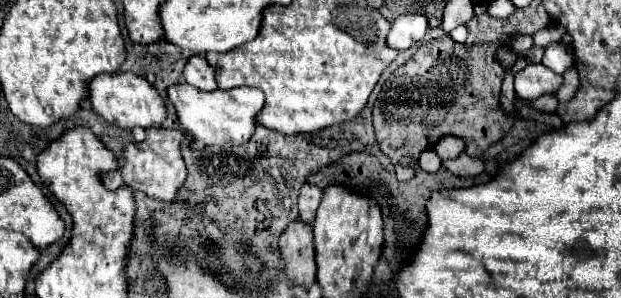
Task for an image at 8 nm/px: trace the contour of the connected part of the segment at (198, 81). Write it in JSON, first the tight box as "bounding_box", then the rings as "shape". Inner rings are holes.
{"bounding_box":[184,56,216,90],"shape":[[[190,56],[184,68],[184,80],[200,90],[216,90],[216,70],[206,62],[204,56]]]}

